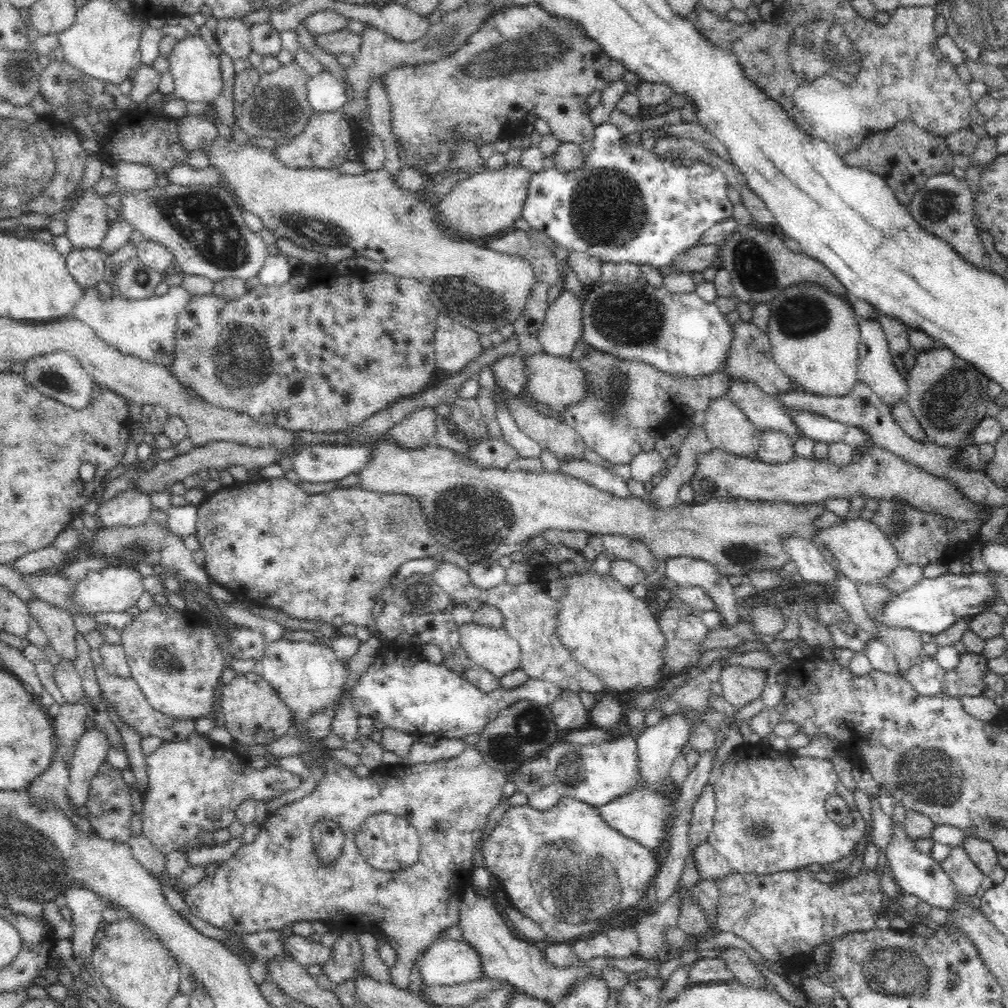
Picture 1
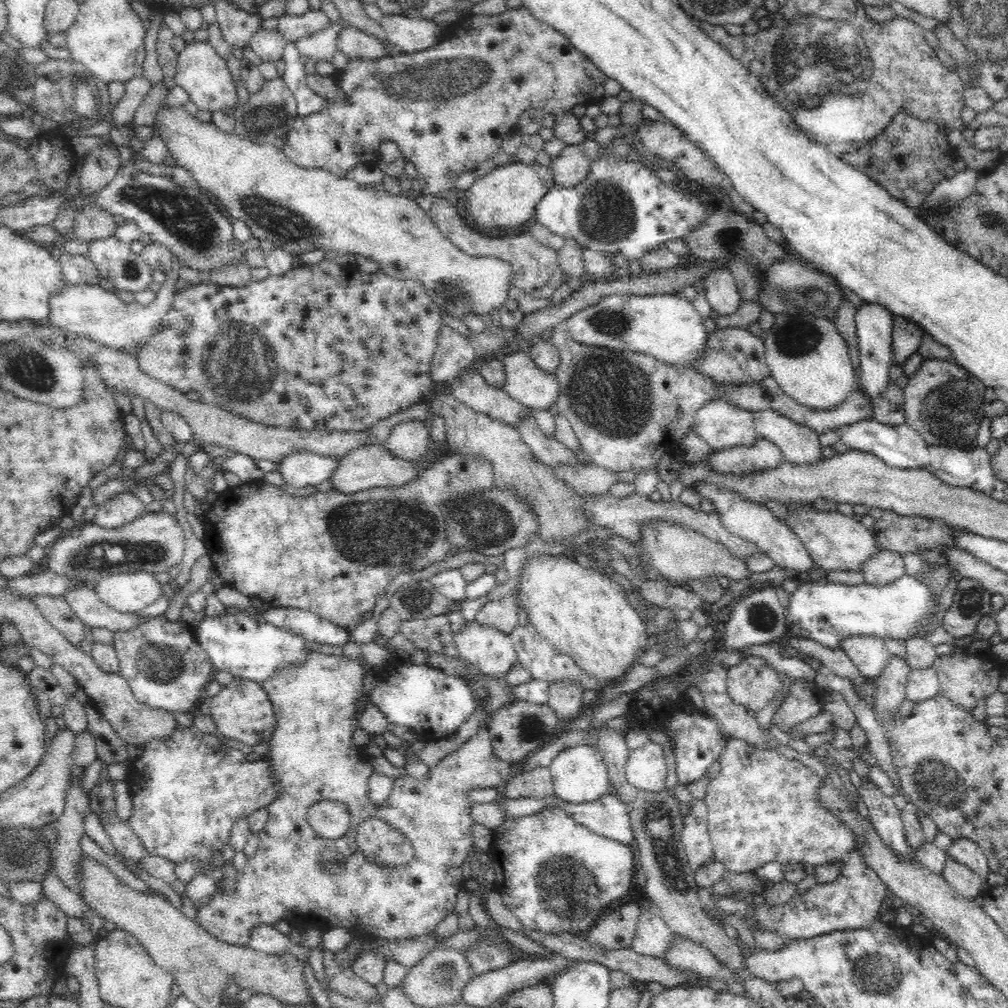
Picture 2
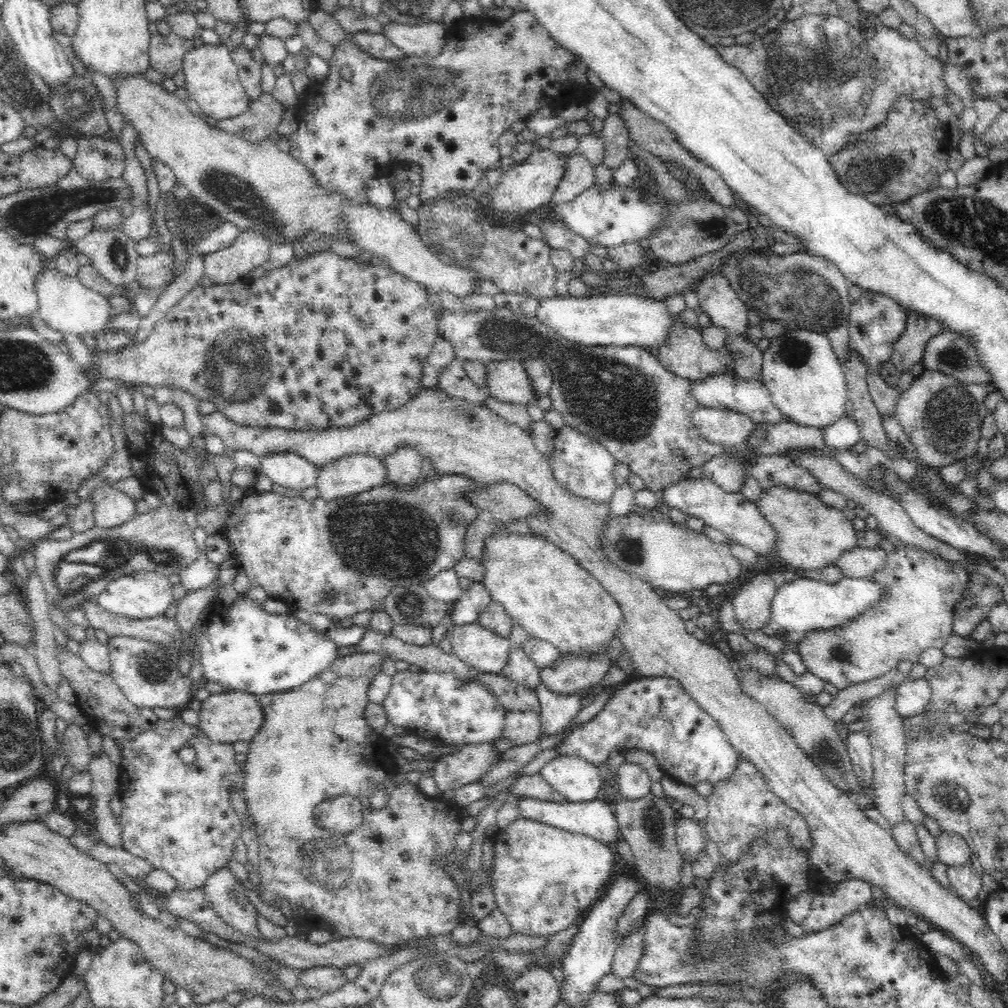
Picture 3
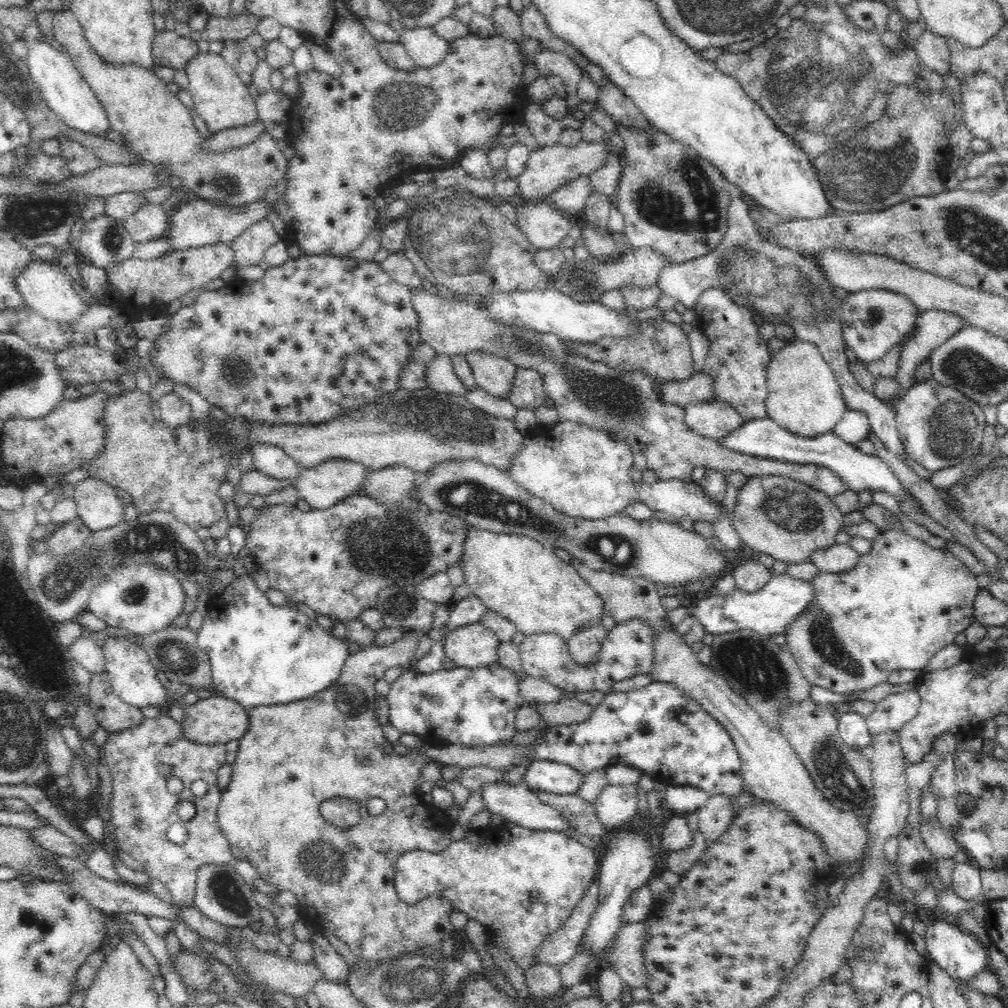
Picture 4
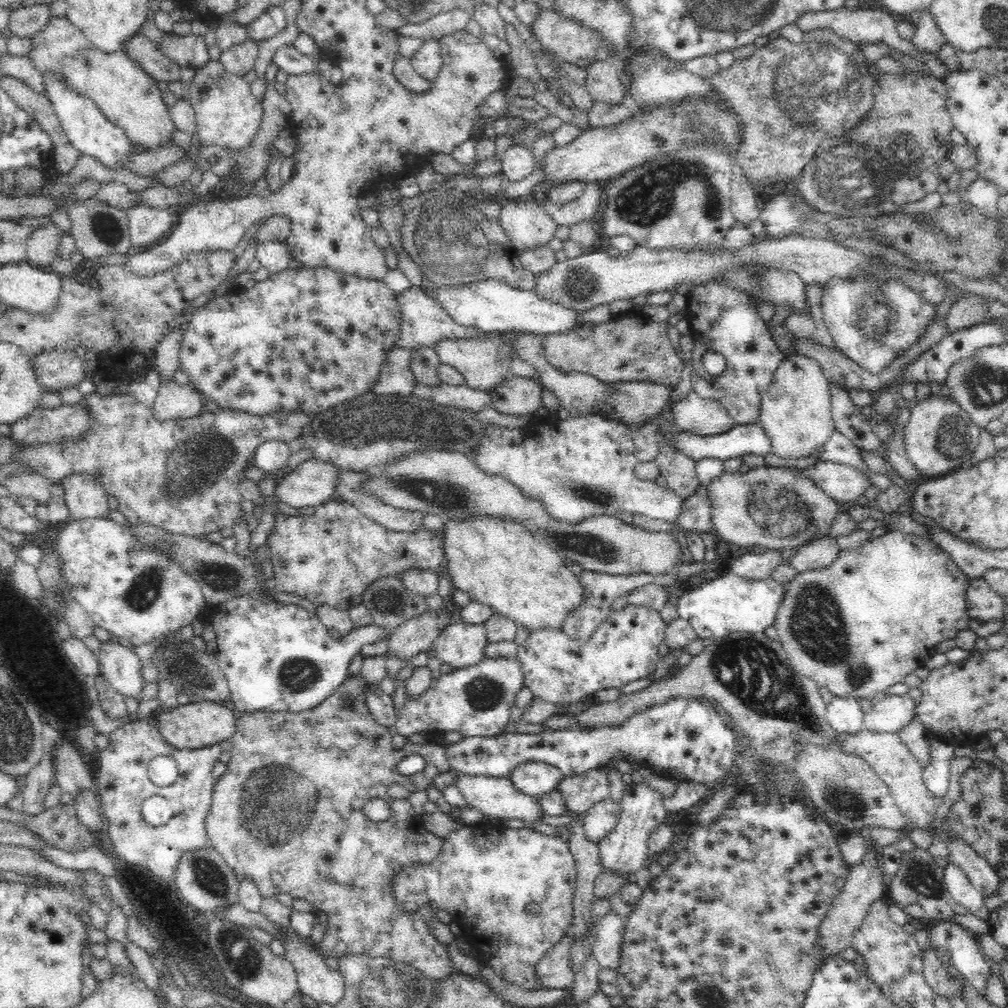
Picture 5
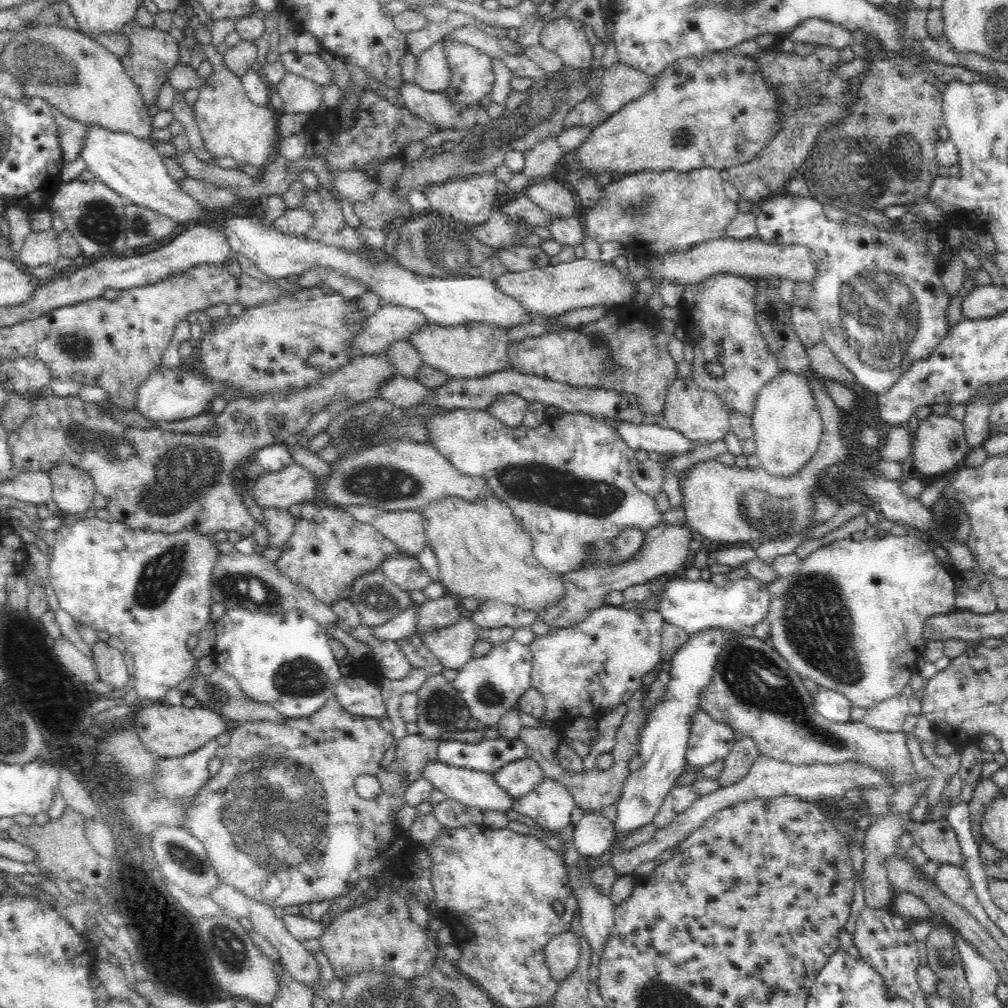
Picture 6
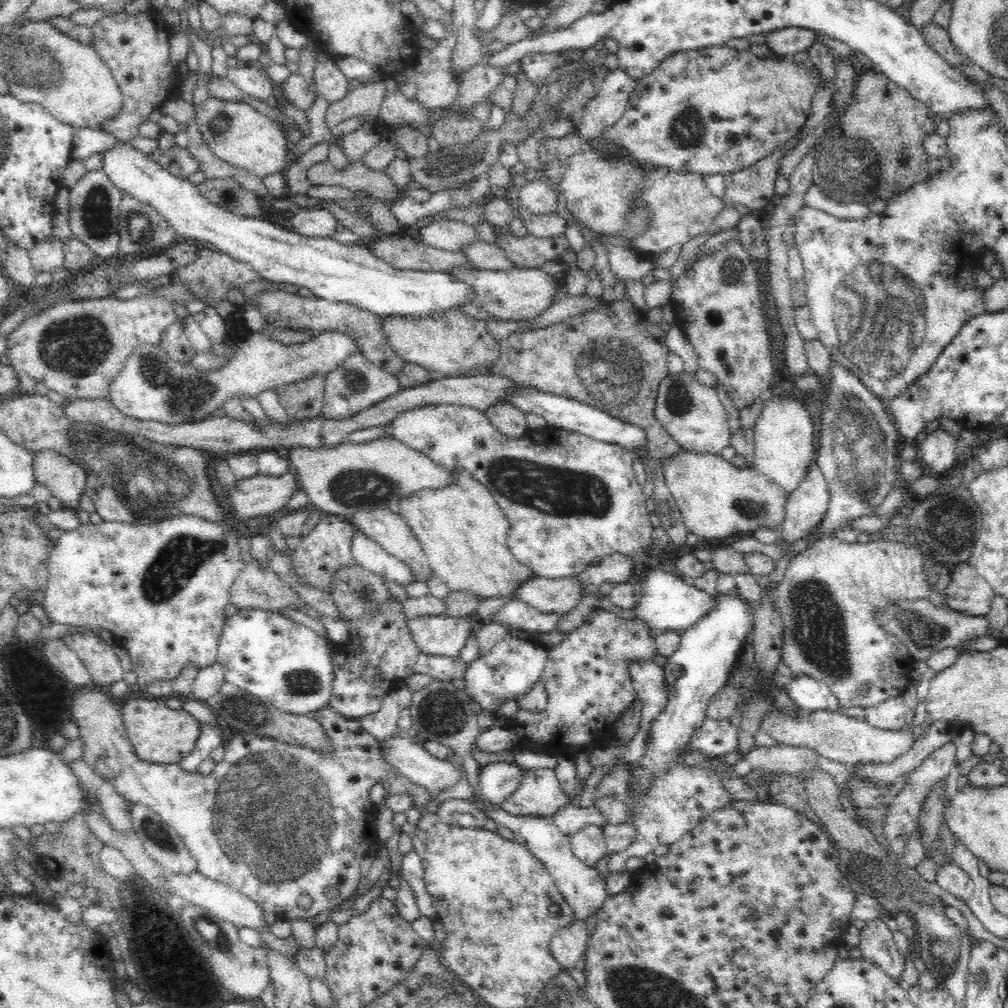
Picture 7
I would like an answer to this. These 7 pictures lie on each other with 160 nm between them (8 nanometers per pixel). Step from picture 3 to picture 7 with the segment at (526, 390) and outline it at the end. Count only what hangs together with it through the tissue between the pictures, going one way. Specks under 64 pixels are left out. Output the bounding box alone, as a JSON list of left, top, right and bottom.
[378,311,500,377]

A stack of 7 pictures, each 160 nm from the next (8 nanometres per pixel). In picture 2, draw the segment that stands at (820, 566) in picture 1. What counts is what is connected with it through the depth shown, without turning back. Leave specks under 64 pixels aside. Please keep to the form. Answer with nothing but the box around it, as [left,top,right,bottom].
[692,481,817,578]

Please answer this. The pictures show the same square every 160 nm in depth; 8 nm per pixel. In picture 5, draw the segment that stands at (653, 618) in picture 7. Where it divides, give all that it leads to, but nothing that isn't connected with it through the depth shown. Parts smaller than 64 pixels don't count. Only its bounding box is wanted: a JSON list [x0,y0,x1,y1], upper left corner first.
[672,570,786,642]

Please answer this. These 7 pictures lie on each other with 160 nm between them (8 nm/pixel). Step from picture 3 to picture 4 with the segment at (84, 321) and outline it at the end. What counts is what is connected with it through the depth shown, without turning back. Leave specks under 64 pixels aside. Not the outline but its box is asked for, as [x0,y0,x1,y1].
[15,261,86,320]

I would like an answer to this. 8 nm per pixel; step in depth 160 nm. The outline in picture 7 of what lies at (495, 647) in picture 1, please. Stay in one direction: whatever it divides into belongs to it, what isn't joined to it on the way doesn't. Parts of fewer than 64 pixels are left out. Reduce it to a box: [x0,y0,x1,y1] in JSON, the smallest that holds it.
[406,616,474,659]

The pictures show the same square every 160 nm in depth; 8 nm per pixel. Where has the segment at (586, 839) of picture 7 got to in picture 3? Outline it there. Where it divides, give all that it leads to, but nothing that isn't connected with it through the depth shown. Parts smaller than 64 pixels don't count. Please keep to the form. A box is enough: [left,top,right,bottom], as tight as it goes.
[603,763,653,803]

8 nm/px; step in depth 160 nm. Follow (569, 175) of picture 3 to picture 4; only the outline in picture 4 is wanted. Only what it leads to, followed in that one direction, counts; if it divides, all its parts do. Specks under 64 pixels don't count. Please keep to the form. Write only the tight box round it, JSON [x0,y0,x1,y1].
[543,174,590,215]

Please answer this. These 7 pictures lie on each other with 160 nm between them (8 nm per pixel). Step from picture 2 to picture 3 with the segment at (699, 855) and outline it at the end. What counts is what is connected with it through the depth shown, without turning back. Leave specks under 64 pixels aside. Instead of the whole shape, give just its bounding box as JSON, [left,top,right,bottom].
[676,816,705,863]

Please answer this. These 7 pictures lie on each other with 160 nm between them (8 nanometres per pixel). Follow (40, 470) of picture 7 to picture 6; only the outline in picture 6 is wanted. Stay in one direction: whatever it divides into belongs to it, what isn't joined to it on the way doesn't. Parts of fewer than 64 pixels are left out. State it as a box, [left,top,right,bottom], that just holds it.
[47,464,96,514]

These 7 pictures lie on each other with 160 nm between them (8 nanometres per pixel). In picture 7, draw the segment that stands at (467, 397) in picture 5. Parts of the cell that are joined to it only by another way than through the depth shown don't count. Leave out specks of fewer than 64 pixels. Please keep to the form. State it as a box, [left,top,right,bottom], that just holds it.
[318,353,403,420]

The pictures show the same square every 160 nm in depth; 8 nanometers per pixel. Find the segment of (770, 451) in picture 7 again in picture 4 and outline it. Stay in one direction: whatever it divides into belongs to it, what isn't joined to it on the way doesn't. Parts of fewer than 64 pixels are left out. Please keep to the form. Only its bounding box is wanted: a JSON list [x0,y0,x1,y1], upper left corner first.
[767,340,848,438]

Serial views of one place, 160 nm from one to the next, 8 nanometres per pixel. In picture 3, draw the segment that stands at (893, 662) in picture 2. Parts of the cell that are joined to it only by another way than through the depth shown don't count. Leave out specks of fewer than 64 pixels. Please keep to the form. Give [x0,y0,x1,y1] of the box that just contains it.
[864,686,907,827]

